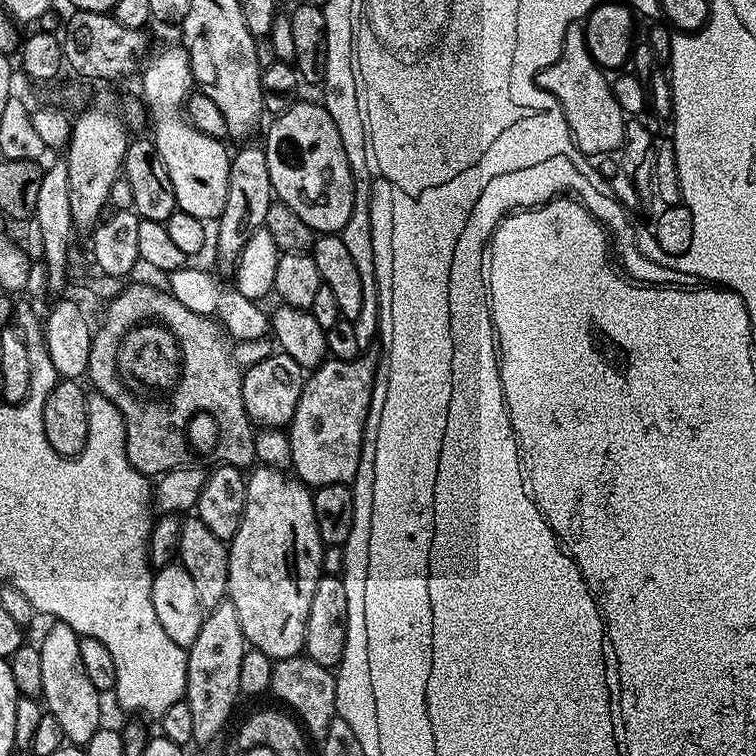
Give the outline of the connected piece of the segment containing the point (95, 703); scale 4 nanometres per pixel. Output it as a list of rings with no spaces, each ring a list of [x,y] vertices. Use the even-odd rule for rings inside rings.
[[[56,622],[50,633],[52,633],[52,684],[42,684],[42,700],[50,715],[58,718],[65,741],[72,746],[84,746],[102,727],[100,720],[102,696],[96,692],[94,682],[86,678],[86,669],[82,666],[80,653],[80,637],[76,631],[70,626]]]

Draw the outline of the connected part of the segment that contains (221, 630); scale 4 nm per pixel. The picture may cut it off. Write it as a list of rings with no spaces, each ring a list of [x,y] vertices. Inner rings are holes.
[[[230,602],[220,604],[205,615],[198,638],[187,648],[188,669],[184,691],[190,712],[193,715],[195,735],[201,741],[221,735],[224,723],[236,708],[236,699],[241,699],[239,674],[246,641],[242,634],[242,622],[238,622],[238,610]]]

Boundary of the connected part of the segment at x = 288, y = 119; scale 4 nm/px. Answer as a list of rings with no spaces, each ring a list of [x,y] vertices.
[[[302,100],[279,113],[269,126],[268,137],[262,140],[266,170],[270,170],[277,201],[288,206],[316,234],[340,234],[345,231],[350,210],[354,210],[358,180],[352,176],[342,134],[338,134],[338,126],[334,126],[323,103]]]

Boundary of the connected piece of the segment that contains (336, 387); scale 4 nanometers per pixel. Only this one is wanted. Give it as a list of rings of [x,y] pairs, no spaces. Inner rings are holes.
[[[364,350],[350,361],[325,359],[307,373],[297,409],[286,428],[292,451],[290,468],[303,484],[318,489],[331,484],[351,485],[355,480],[377,363],[377,353]]]

